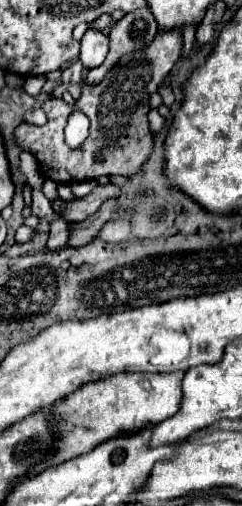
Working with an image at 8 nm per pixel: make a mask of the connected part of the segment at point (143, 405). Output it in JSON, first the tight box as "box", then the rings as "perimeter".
{"box":[32,371,186,473],"perimeter":[[[186,371],[174,373],[118,373],[96,383],[86,383],[72,395],[52,403],[56,413],[56,455],[46,463],[32,469],[34,473],[44,471],[48,465],[64,463],[80,453],[92,451],[98,443],[144,429],[150,423],[160,423],[174,415],[182,405],[182,379]]]}

